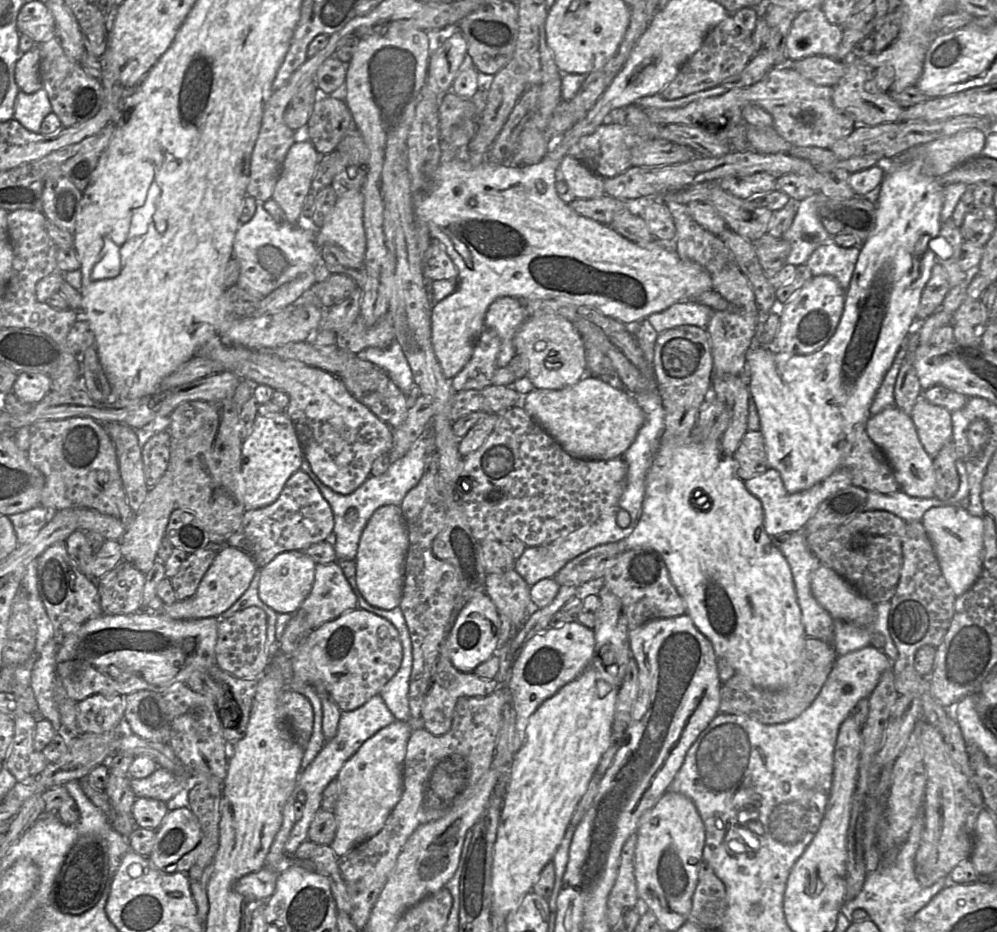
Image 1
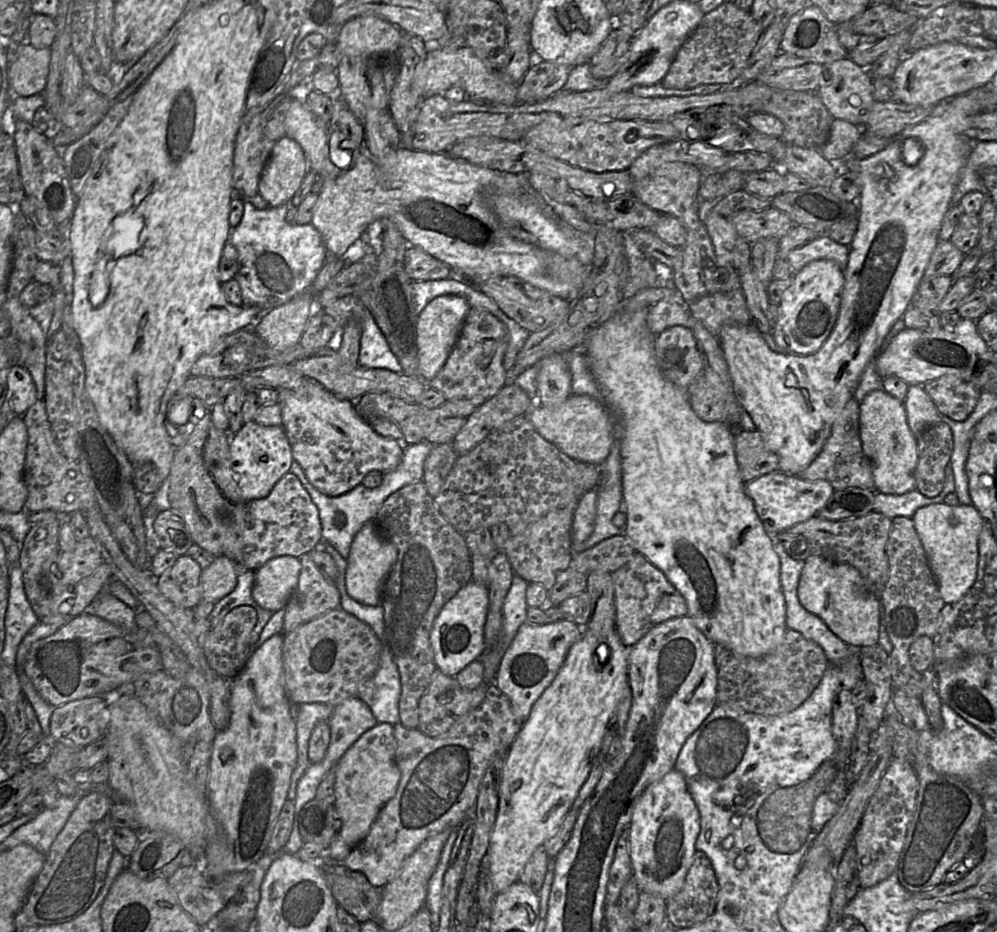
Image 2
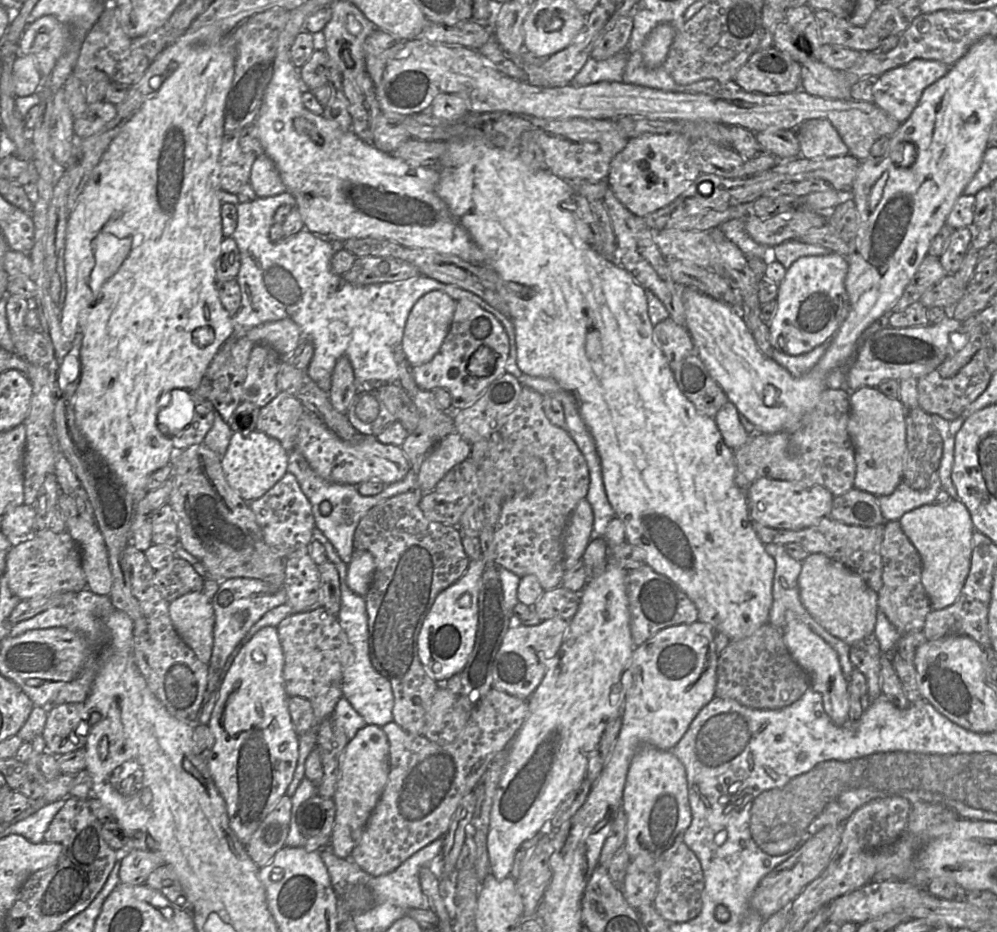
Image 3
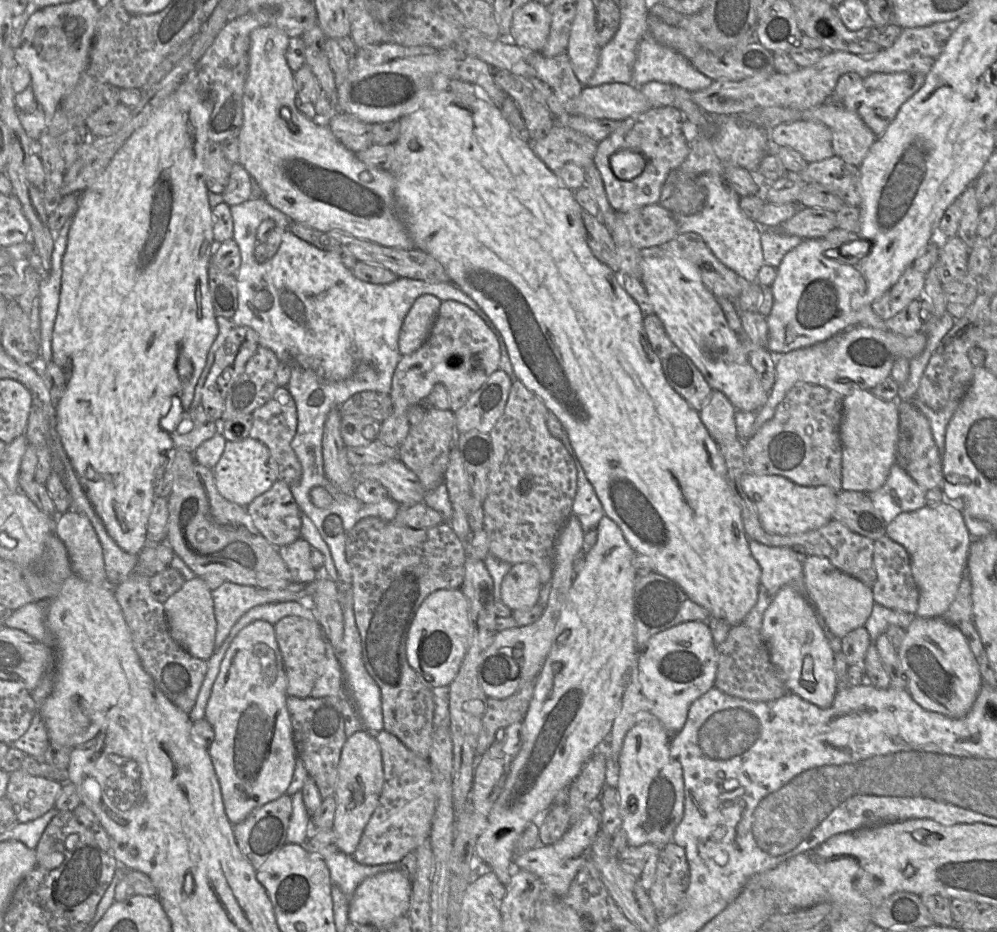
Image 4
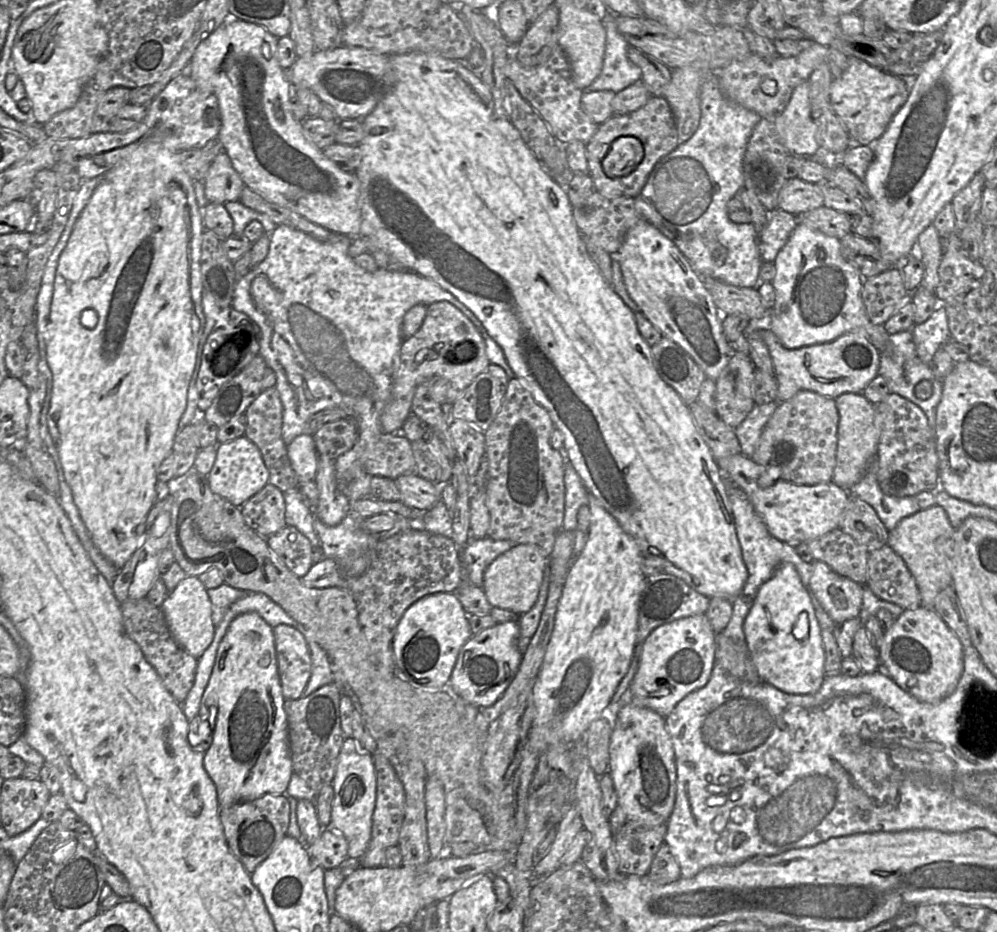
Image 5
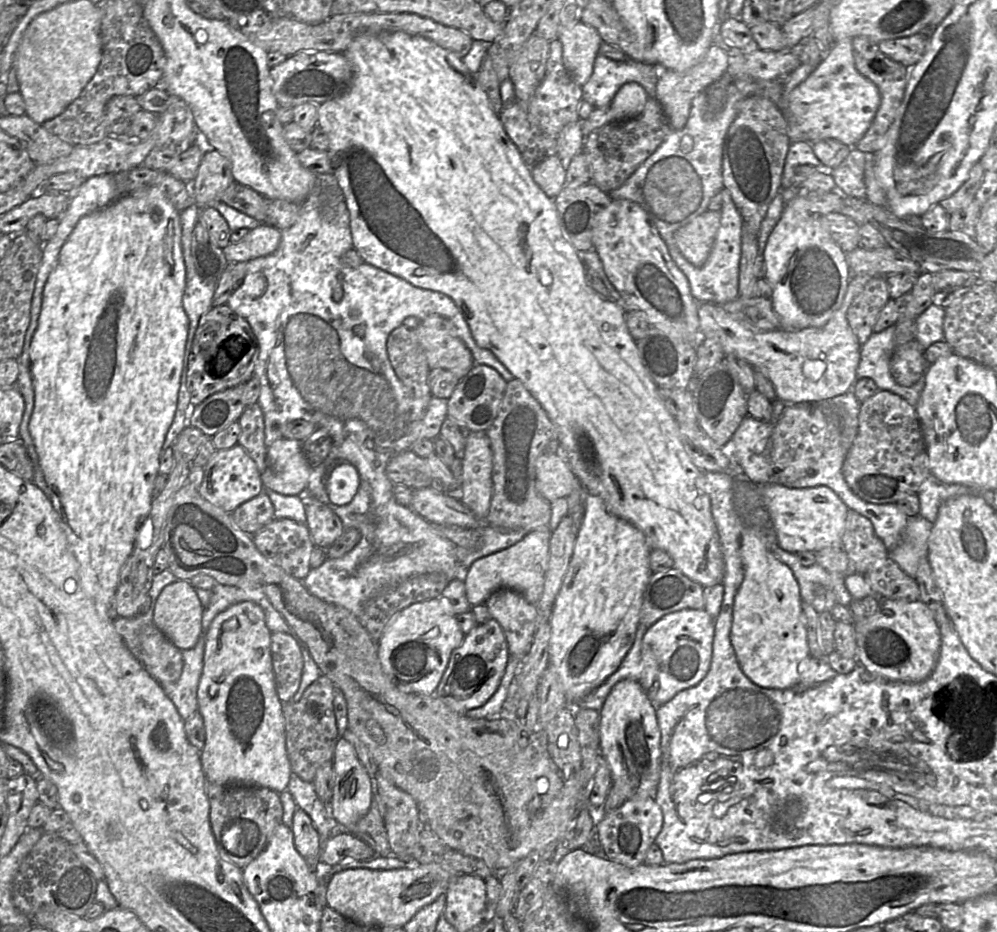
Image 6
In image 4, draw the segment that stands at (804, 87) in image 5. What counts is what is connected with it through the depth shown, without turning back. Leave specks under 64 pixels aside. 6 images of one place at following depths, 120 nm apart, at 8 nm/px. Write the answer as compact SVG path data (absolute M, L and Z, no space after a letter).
M816 121L781 123L770 130L769 139L778 146L796 150L807 163L835 156L829 128Z

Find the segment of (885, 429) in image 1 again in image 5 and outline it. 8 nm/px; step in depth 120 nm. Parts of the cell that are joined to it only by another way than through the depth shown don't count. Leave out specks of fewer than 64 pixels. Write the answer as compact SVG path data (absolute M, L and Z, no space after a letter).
M844 393L835 399L835 403L839 413L839 424L836 465L832 481L849 491L866 474L869 463L876 455L881 432L874 422L875 405L862 393Z

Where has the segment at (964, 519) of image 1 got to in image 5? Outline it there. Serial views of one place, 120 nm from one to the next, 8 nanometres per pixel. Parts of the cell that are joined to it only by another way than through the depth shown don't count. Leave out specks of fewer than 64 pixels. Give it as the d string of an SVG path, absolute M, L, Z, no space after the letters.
M935 505L902 519L889 532L888 545L905 561L915 578L923 607L933 608L936 596L948 586L953 586L951 559L946 557L940 544L951 539L955 530L956 528L949 521L946 511Z

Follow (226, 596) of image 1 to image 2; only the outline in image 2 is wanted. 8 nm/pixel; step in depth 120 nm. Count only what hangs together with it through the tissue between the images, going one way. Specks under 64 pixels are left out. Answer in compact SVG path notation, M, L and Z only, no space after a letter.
M218 556L200 576L202 599L217 603L236 587L240 567L226 556Z

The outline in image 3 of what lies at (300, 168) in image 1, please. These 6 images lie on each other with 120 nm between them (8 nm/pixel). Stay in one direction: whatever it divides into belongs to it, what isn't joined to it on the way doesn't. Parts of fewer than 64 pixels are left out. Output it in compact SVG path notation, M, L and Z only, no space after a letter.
M264 153L253 162L249 184L259 198L267 198L286 192L274 162Z

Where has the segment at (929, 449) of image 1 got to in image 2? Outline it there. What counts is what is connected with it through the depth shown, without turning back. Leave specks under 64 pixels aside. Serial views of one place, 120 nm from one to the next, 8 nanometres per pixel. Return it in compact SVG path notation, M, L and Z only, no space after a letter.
M909 385L903 404L908 425L915 437L919 437L930 425L942 421L943 415L939 413L922 386Z

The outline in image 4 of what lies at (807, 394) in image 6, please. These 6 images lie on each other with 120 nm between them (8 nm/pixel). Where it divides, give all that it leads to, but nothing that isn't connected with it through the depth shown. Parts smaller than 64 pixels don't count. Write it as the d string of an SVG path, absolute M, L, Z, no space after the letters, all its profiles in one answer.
M855 326L838 333L837 335L823 342L793 350L776 356L776 380L772 390L769 393L766 404L758 411L753 427L755 434L768 420L770 420L779 404L783 401L787 393L797 383L810 383L828 388L842 397L848 396L854 390L871 391L879 383L891 375L892 367L899 358L908 360L920 355L927 343L927 335L921 331L913 336L904 337L887 330L876 330L867 326Z

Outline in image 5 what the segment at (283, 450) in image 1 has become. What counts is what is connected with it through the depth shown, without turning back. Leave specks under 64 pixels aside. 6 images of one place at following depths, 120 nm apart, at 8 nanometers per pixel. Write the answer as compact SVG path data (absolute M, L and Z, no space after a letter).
M242 436L226 443L218 443L216 459L207 480L215 494L225 498L232 505L241 507L268 484L269 471L259 448L247 437Z

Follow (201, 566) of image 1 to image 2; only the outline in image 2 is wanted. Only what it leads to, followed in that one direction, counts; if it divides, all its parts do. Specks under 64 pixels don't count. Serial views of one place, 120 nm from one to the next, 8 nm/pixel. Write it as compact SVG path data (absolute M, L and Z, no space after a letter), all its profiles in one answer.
M184 554L157 578L157 586L174 605L194 608L202 600L201 573L200 565Z

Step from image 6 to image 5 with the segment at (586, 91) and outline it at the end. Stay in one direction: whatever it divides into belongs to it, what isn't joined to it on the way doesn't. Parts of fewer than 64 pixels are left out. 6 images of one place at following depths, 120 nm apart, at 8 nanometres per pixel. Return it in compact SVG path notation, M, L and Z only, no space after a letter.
M608 13L602 20L606 32L602 71L584 91L608 90L617 94L642 78L641 68L627 57L630 46L617 29L616 16Z

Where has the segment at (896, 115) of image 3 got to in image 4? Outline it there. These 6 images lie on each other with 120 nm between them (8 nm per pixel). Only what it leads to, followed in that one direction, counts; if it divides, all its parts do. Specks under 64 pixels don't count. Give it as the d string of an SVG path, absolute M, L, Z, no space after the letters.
M915 72L873 73L850 89L841 104L847 110L859 115L878 138L895 119L901 106L920 90L925 78L925 75Z

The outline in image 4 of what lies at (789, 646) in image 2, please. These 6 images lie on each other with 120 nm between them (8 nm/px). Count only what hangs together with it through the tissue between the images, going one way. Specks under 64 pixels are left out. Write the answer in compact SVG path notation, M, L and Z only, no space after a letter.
M744 624L730 627L724 642L717 645L717 671L714 685L728 695L754 702L776 700L788 693L782 678L771 662L767 644L760 632Z

